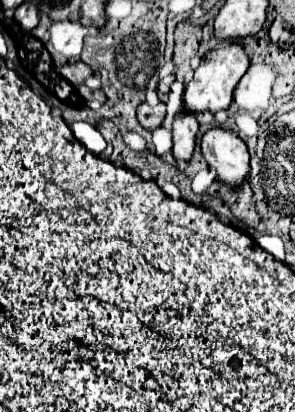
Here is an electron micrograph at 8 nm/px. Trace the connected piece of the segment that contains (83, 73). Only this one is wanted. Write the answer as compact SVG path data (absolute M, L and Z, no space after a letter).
M75 62L75 64L63 66L61 68L61 76L65 80L69 80L73 86L81 86L87 78L93 76L93 70L87 64L83 64L83 62Z

